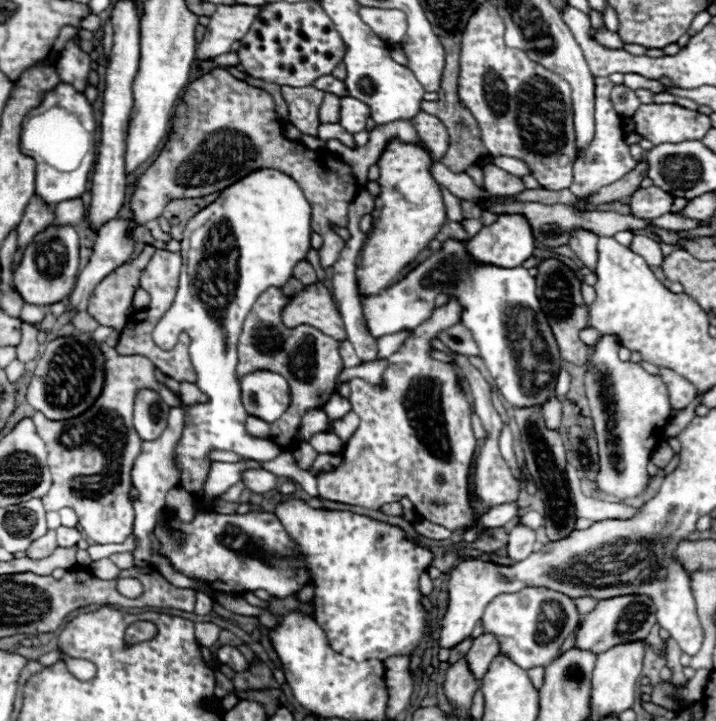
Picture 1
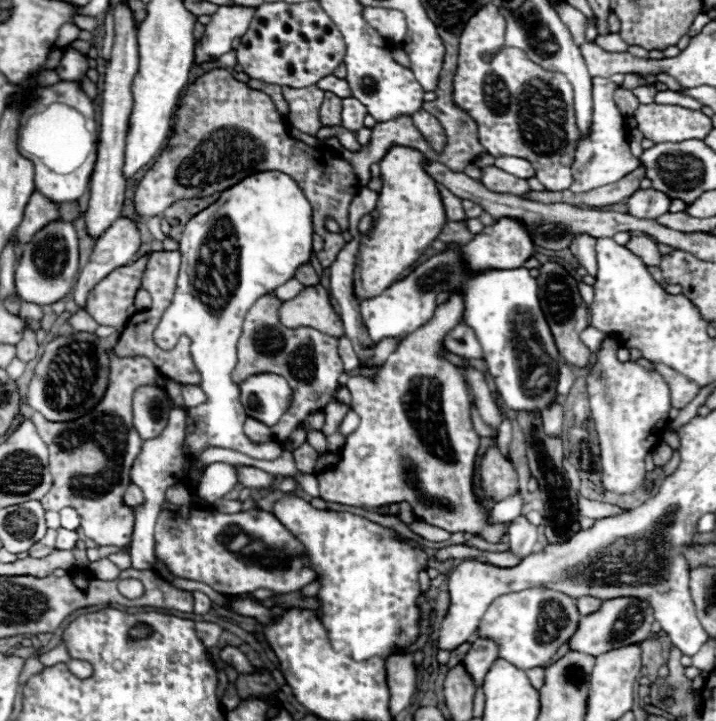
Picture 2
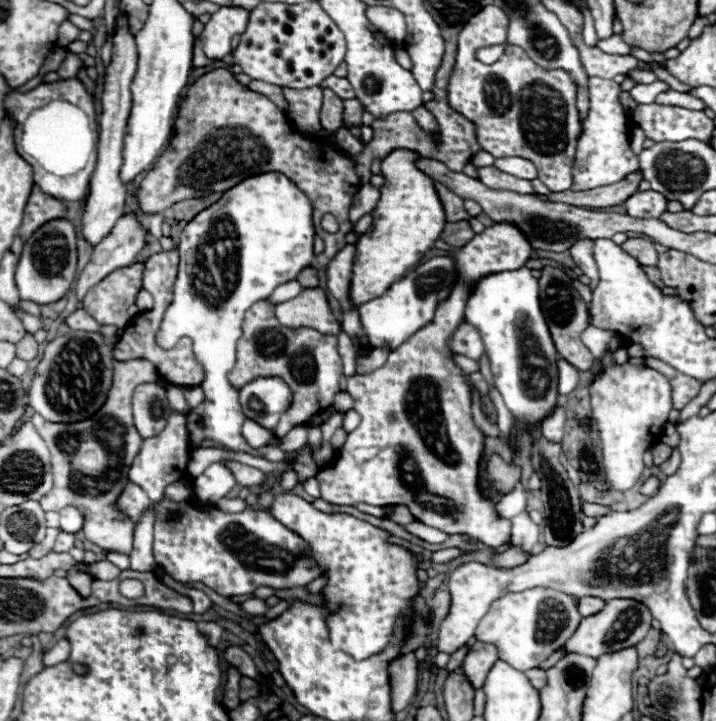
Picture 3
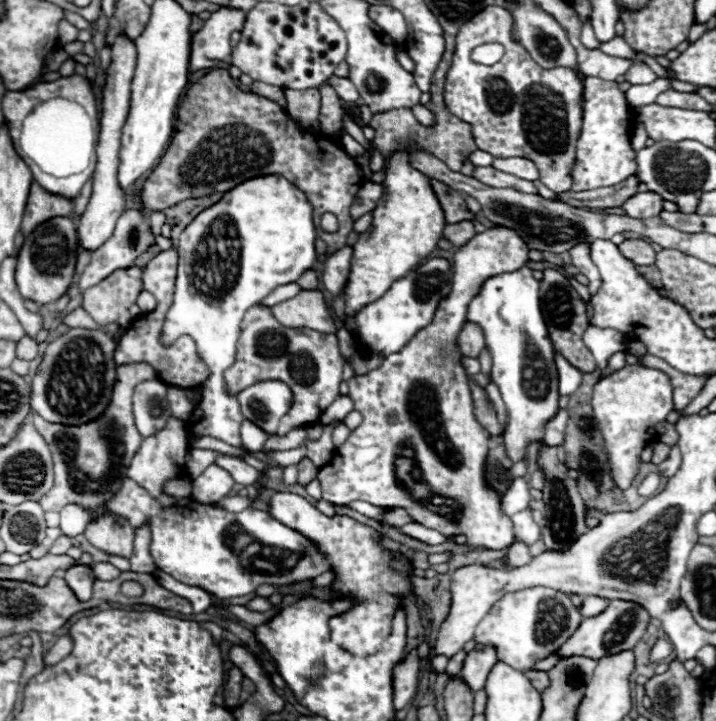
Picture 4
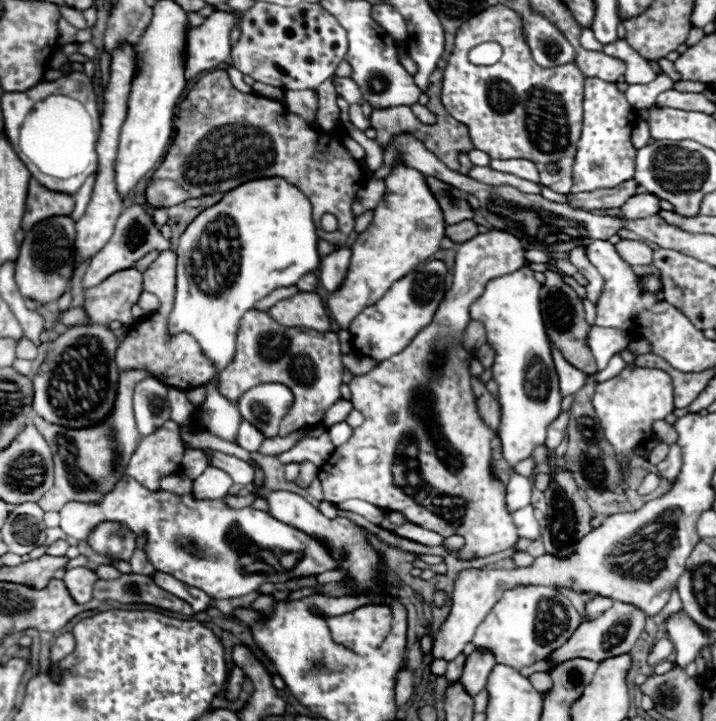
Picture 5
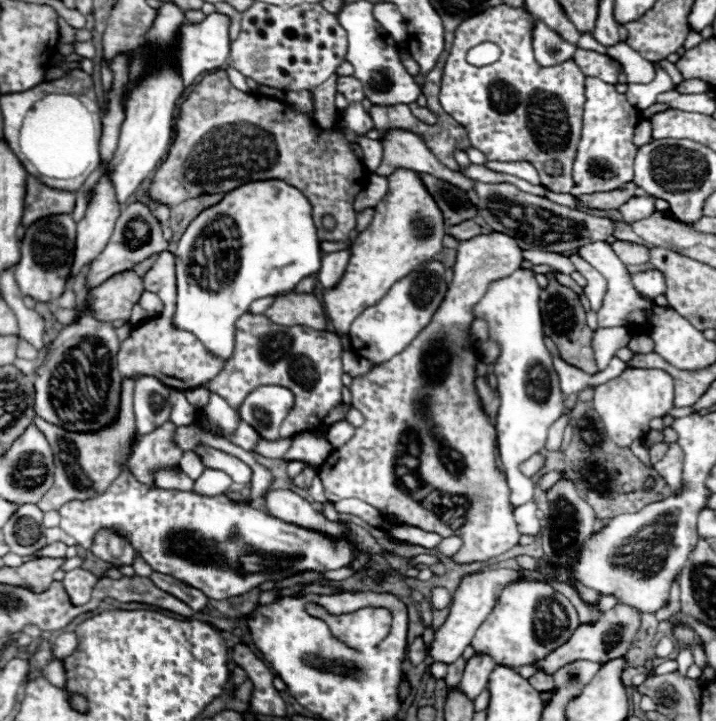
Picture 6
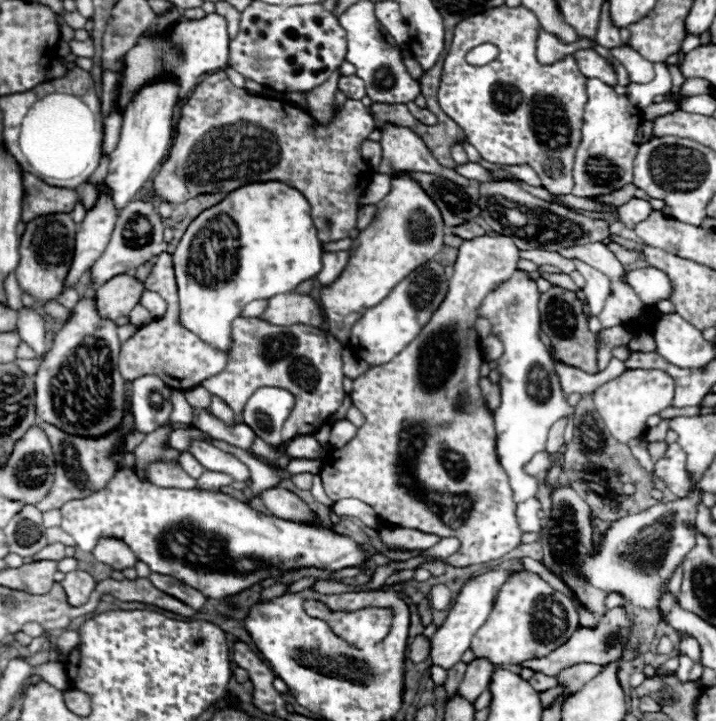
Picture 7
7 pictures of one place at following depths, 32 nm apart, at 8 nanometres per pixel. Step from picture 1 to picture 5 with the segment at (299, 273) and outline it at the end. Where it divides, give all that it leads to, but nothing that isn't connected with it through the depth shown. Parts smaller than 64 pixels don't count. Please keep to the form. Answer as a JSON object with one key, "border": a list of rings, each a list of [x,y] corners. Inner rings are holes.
{"border":[[[306,274],[304,278],[298,280],[296,288],[298,288],[298,292],[314,292],[316,290],[316,284],[318,284],[316,274]]]}

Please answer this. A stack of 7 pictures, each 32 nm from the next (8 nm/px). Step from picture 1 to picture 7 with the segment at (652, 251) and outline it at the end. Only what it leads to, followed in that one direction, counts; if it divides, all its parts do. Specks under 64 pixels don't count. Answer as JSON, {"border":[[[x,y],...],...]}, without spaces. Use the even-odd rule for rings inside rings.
{"border":[[[608,242],[606,246],[614,252],[614,256],[616,256],[622,264],[634,264],[634,262],[644,260],[640,254],[636,254],[636,252],[628,252],[628,250],[624,250],[622,246],[618,246],[618,244],[614,244],[614,242]]]}

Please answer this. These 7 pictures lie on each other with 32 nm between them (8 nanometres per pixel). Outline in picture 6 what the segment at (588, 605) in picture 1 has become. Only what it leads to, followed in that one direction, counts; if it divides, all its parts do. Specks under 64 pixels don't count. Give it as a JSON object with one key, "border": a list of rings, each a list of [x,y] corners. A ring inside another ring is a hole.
{"border":[[[613,595],[602,596],[598,603],[594,606],[590,606],[592,612],[605,612],[612,609],[620,601]]]}

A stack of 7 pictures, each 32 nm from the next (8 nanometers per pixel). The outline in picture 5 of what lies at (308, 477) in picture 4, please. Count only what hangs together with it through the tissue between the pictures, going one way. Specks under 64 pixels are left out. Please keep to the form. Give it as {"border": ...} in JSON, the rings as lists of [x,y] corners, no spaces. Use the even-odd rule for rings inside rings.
{"border":[[[305,461],[305,469],[300,471],[298,478],[296,478],[296,482],[298,482],[298,486],[302,488],[306,488],[306,486],[310,486],[311,482],[317,478],[318,470],[316,466],[314,466],[311,462]]]}

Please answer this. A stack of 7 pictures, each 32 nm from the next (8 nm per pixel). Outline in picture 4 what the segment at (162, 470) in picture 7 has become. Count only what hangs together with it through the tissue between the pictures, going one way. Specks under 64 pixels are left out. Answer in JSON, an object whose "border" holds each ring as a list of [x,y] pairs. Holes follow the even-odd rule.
{"border":[[[180,476],[180,478],[174,478],[174,480],[168,480],[164,484],[164,492],[174,496],[174,498],[184,498],[184,496],[190,496],[192,494],[192,480],[188,476]]]}

